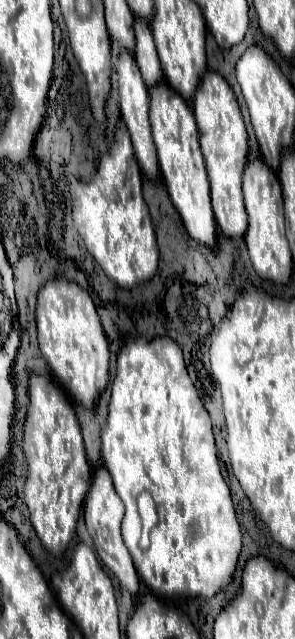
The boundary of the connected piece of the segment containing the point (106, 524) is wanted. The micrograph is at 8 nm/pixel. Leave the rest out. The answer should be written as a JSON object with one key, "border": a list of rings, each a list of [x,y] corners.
{"border":[[[100,467],[94,471],[94,479],[84,503],[84,519],[86,519],[86,529],[94,539],[98,557],[102,559],[102,563],[114,573],[114,577],[120,581],[120,585],[130,591],[132,595],[138,593],[140,581],[138,581],[138,573],[134,569],[132,557],[124,545],[122,539],[122,519],[124,519],[124,505],[120,501],[120,497],[116,497],[116,491],[112,489],[112,477],[108,473],[108,469]]]}

